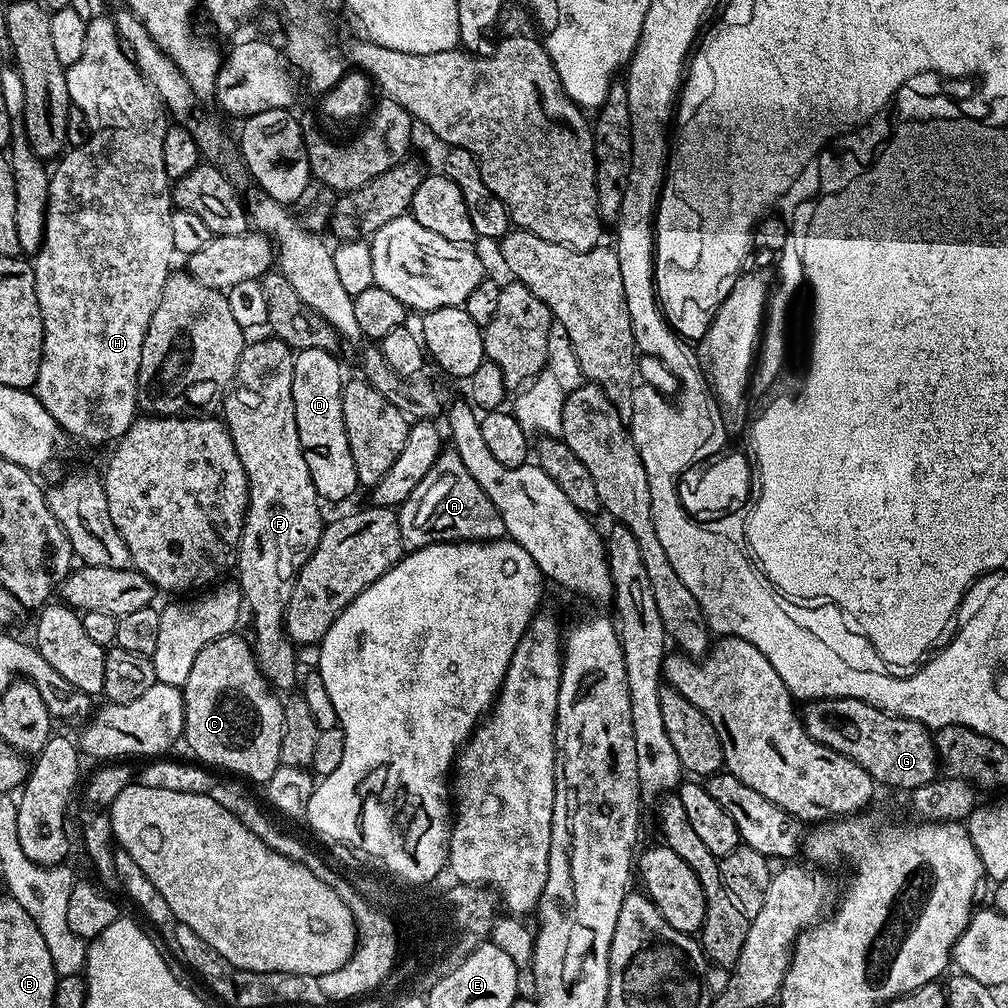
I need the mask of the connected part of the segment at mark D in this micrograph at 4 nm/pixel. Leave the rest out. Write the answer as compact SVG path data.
M301 348L293 355L294 418L298 422L298 438L310 478L321 501L344 500L358 489L360 479L354 470L354 458L350 454L350 442L346 438L346 422L342 418L342 390L345 377L340 377L337 357L326 350Z

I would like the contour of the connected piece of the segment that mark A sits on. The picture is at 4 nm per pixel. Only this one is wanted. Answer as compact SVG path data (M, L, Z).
M445 447L434 466L426 470L422 482L399 505L400 537L405 549L415 550L431 544L454 544L461 540L498 540L505 535L502 514L488 495L474 482L455 448Z

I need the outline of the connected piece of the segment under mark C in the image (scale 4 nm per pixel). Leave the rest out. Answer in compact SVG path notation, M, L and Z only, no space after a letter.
M229 634L214 638L212 642L203 646L194 658L194 664L190 667L190 674L182 685L184 693L184 734L182 737L183 743L188 743L188 748L201 760L204 764L213 764L216 768L225 768L228 772L237 772L240 776L245 776L248 780L253 780L254 783L260 786L267 785L268 780L274 774L274 770L280 768L280 751L282 750L282 730L284 729L284 700L279 696L277 689L269 684L268 679L262 674L262 670L256 661L256 653L253 652L251 643L247 639L244 640L237 634Z

